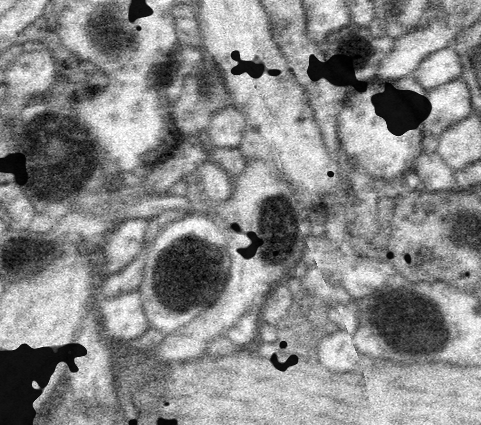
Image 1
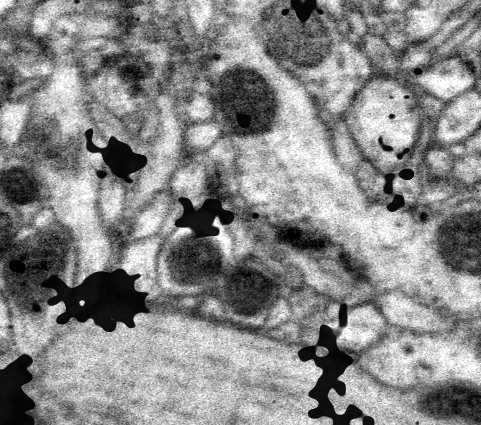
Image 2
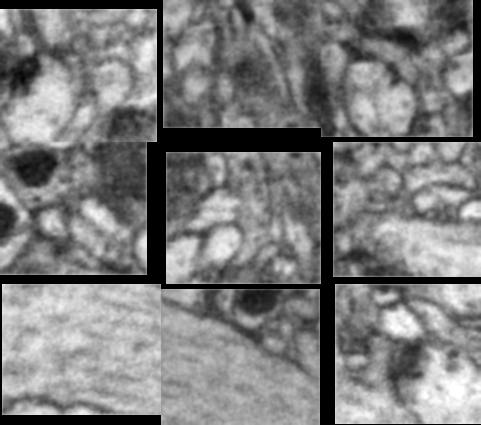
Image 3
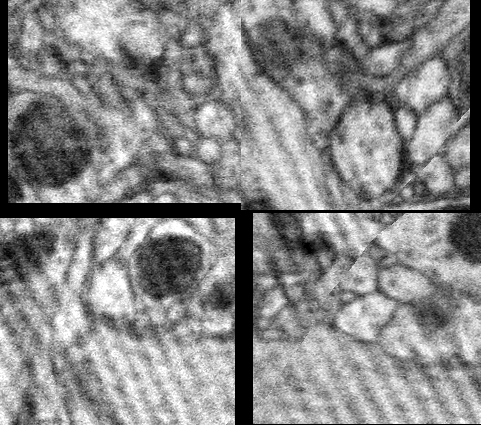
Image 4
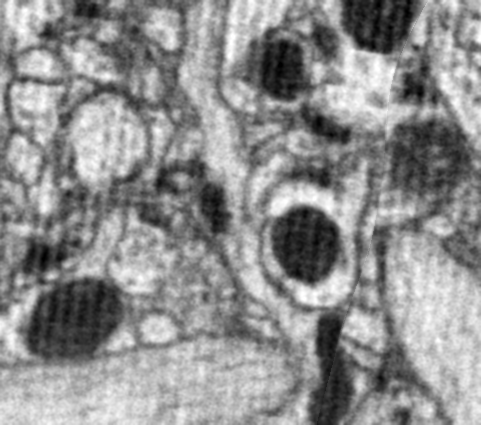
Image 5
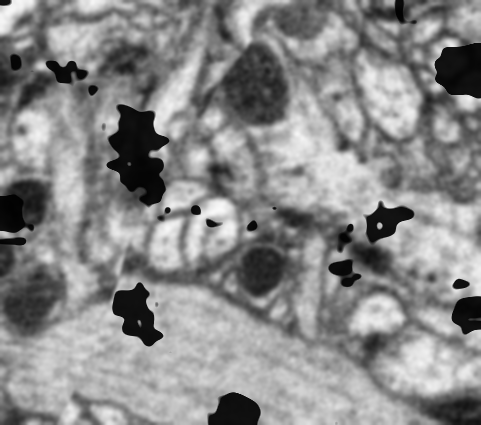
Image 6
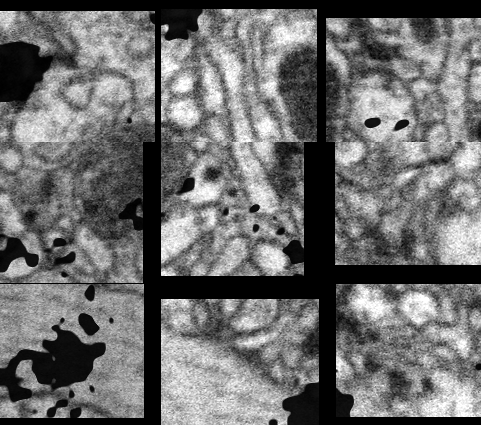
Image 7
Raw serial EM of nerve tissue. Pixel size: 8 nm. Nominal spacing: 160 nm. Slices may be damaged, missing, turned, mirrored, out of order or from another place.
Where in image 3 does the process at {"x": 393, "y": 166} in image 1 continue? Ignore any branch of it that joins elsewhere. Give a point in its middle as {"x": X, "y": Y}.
{"x": 382, "y": 107}

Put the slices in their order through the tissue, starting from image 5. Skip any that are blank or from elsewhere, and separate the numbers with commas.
5, 1, 4, 2, 6, 3, 7

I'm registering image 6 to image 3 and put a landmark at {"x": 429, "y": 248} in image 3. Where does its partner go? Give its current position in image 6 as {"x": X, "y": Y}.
{"x": 438, "y": 235}

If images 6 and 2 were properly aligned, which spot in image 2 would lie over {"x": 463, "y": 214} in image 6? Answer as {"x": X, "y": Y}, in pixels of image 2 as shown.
{"x": 438, "y": 232}

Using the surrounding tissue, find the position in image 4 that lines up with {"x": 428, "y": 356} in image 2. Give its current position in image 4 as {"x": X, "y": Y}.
{"x": 453, "y": 344}

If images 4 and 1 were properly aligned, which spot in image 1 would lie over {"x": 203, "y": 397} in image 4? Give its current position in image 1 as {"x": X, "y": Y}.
{"x": 229, "y": 400}

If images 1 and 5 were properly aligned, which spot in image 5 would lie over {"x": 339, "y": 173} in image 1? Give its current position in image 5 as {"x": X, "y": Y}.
{"x": 141, "y": 173}

